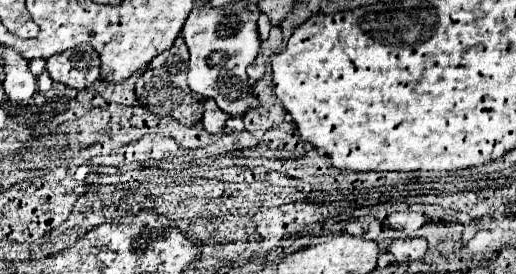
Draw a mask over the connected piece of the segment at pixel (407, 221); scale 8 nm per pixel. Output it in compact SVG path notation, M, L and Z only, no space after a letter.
M394 212L390 214L388 218L388 226L394 228L394 230L404 230L404 232L416 232L424 222L426 222L426 216L420 214L420 212Z

